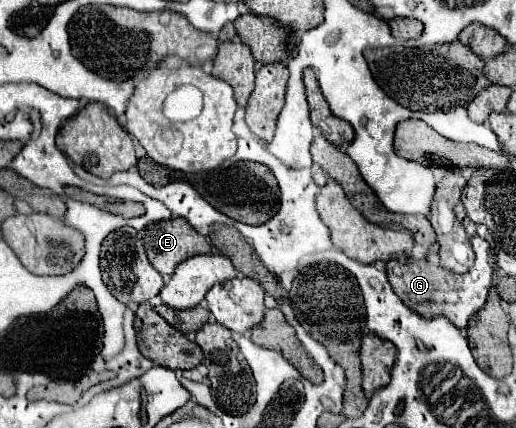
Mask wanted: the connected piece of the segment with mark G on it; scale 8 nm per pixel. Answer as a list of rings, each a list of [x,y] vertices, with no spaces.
[[[473,235],[471,237],[471,245],[475,251],[475,265],[469,273],[463,275],[455,275],[451,271],[445,271],[440,266],[432,265],[427,259],[405,259],[405,261],[389,261],[387,263],[387,277],[391,281],[393,291],[397,293],[397,297],[401,297],[401,301],[405,305],[409,305],[413,311],[421,313],[423,317],[437,317],[437,315],[445,315],[447,319],[451,319],[457,327],[465,327],[469,317],[473,313],[477,313],[487,299],[487,293],[491,289],[491,277],[493,277],[493,269],[489,265],[489,243],[479,237]]]

